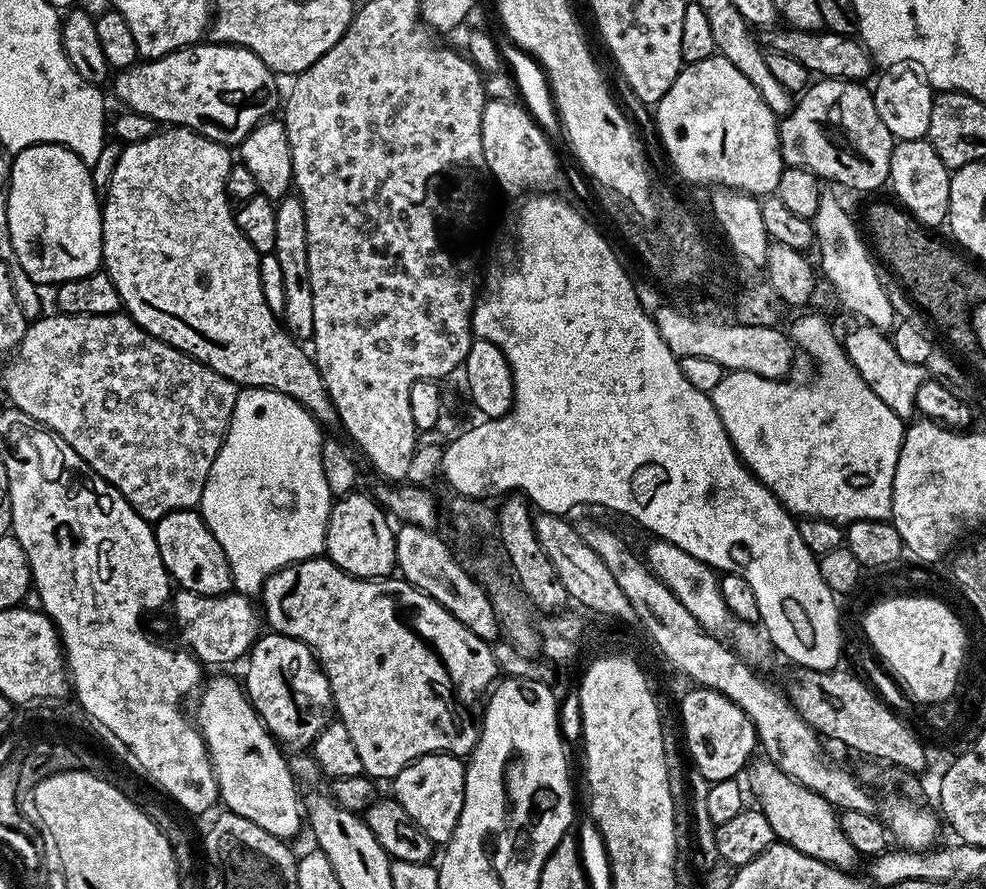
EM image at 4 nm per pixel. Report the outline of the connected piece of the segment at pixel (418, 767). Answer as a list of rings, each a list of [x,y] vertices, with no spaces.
[[[433,752],[430,756],[418,758],[408,764],[391,781],[394,798],[410,814],[410,818],[432,839],[433,845],[447,845],[458,826],[458,818],[464,805],[464,777],[466,764],[461,757],[450,756],[447,752]]]

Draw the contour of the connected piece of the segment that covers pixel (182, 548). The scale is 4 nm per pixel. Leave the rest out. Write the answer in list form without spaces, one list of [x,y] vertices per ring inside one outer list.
[[[183,508],[166,514],[162,519],[155,521],[154,531],[158,554],[162,554],[162,562],[166,566],[171,583],[177,589],[206,594],[210,598],[224,596],[233,591],[230,562],[222,546],[218,546],[218,538],[214,538],[199,511]]]

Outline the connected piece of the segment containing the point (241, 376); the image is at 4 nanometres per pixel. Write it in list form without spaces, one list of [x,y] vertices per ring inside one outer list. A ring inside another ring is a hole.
[[[175,126],[165,127],[157,130],[150,138],[142,142],[123,145],[122,151],[116,165],[114,174],[110,178],[110,186],[102,196],[102,261],[103,271],[108,273],[108,277],[118,286],[118,294],[123,311],[132,317],[134,323],[142,330],[146,330],[154,338],[182,350],[188,356],[193,356],[196,360],[201,360],[210,370],[222,374],[228,380],[233,380],[237,386],[245,388],[269,388],[275,392],[286,394],[294,398],[316,419],[317,424],[327,426],[339,425],[340,419],[336,413],[334,402],[326,390],[326,386],[320,377],[320,371],[316,369],[315,359],[303,352],[301,345],[282,326],[277,313],[266,306],[266,298],[262,294],[262,282],[260,281],[260,253],[246,242],[246,238],[240,236],[240,231],[236,225],[233,205],[228,199],[226,190],[226,178],[230,174],[234,163],[227,147],[210,138],[206,138],[197,132],[191,132],[188,128],[178,128]]]

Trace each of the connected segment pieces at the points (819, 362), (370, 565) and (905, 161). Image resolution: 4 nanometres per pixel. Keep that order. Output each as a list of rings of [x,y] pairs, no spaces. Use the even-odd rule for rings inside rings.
[[[798,317],[793,322],[792,328],[790,327],[790,339],[799,351],[801,348],[816,363],[816,372],[820,376],[814,377],[809,384],[788,384],[787,379],[771,380],[770,378],[762,378],[753,372],[729,371],[722,378],[722,382],[718,382],[718,386],[714,386],[714,390],[710,393],[714,410],[718,410],[718,418],[722,418],[722,426],[732,440],[732,445],[736,447],[736,453],[740,455],[744,465],[780,499],[780,503],[797,517],[817,516],[823,520],[835,520],[837,522],[888,520],[892,515],[894,470],[898,466],[898,454],[904,441],[905,421],[898,414],[894,414],[894,410],[890,410],[890,406],[886,406],[886,402],[882,402],[882,398],[878,398],[878,394],[874,394],[874,390],[870,390],[870,386],[866,386],[866,382],[862,382],[858,370],[849,362],[848,356],[844,352],[841,337],[839,335],[836,337],[832,333],[831,326],[822,317]]]
[[[357,490],[349,496],[341,496],[333,503],[328,516],[324,552],[327,559],[358,580],[388,578],[397,571],[394,524],[375,499],[371,495],[363,496],[362,492]]]
[[[927,138],[914,141],[896,140],[893,143],[888,184],[896,191],[895,199],[929,229],[935,230],[939,224],[943,225],[947,221],[951,181],[950,170],[942,162],[942,158],[938,158],[934,146]]]

